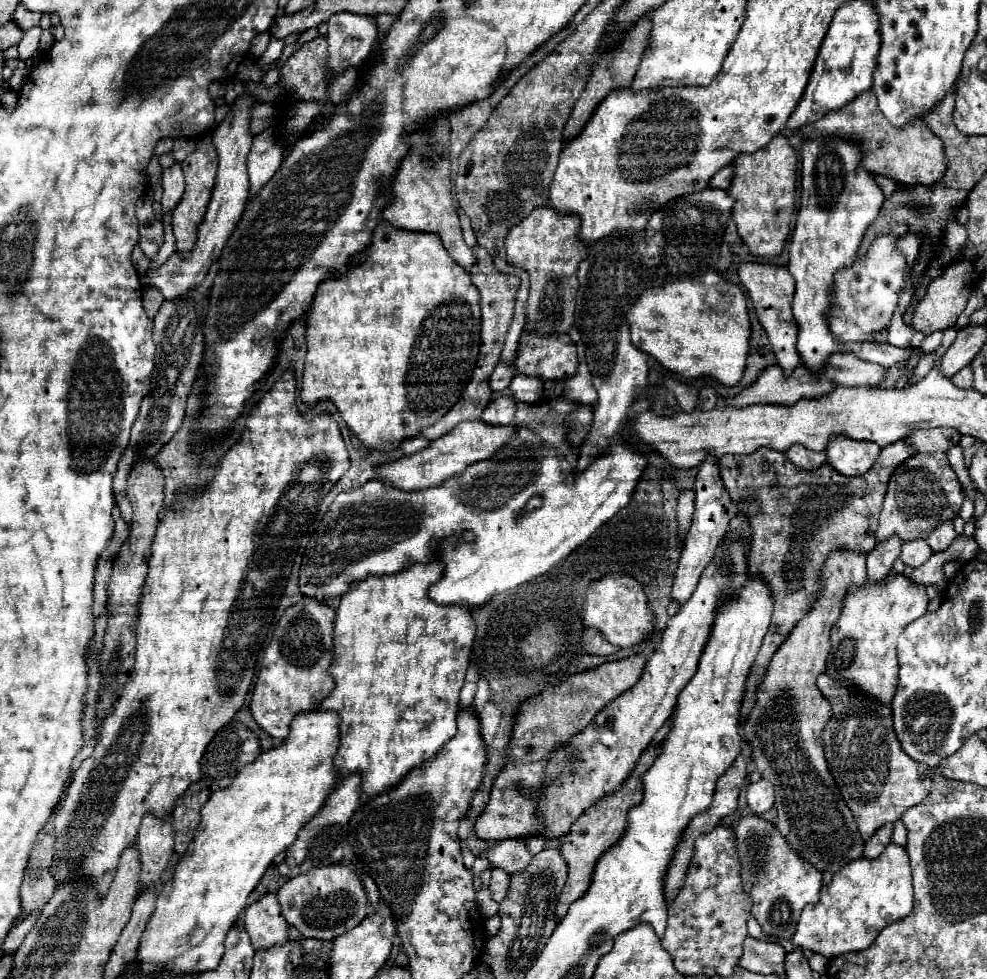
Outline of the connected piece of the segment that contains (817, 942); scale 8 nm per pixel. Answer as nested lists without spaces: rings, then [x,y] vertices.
[[[890,842],[880,858],[860,858],[850,862],[832,878],[828,888],[822,888],[818,904],[802,910],[792,944],[826,958],[866,950],[888,924],[898,922],[912,912],[912,900],[914,894],[908,854],[902,846]]]

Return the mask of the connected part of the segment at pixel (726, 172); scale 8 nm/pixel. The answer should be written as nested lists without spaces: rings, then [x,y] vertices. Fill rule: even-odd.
[[[732,164],[730,166],[724,166],[720,172],[714,174],[714,178],[710,180],[710,186],[712,188],[724,188],[724,190],[728,190],[730,180],[732,180],[732,174],[734,174],[734,166]]]

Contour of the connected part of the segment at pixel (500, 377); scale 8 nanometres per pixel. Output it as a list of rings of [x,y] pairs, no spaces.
[[[498,362],[496,364],[496,370],[492,374],[492,380],[490,380],[490,388],[494,392],[502,392],[510,386],[512,378],[516,376],[516,364],[506,364],[506,362]]]

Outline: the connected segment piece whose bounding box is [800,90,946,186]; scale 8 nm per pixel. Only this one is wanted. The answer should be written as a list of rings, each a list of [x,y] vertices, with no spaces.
[[[866,90],[860,94],[858,102],[850,102],[848,106],[840,110],[832,110],[832,114],[826,114],[822,118],[822,126],[812,124],[804,126],[800,130],[804,138],[824,138],[824,136],[840,136],[840,138],[854,138],[864,148],[864,168],[872,174],[880,174],[886,178],[892,178],[904,186],[934,186],[942,180],[946,172],[946,158],[944,158],[944,144],[942,140],[924,124],[916,122],[906,128],[892,126],[884,114],[880,114],[880,108],[876,106],[876,94],[872,90]]]

